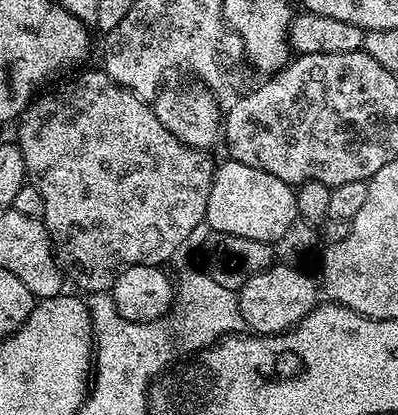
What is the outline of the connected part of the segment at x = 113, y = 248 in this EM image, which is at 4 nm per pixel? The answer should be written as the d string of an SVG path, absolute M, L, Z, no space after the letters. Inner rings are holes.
M104 70L82 72L75 80L60 85L55 92L45 92L26 105L25 112L16 124L18 127L16 143L26 163L27 181L36 186L36 190L40 190L40 198L44 198L44 214L41 221L46 226L50 243L54 245L54 255L58 258L65 279L69 283L71 280L76 287L83 288L86 294L102 294L111 287L112 277L119 270L131 264L162 266L165 265L165 260L172 259L177 252L181 253L189 234L206 219L210 184L216 171L215 161L210 161L205 151L187 147L168 130L164 130L160 118L156 118L153 107L136 94L129 92L127 88L121 88Z

